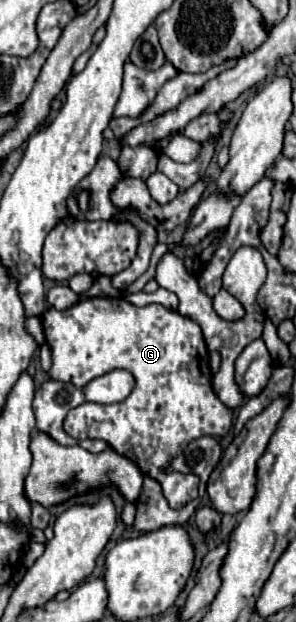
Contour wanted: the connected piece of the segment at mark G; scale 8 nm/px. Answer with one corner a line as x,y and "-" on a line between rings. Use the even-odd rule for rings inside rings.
87,298
77,302
65,312
49,308
43,318
43,330
47,344
51,346
53,366
49,376
59,382
69,382
77,388
83,388
93,378
99,378
117,368
127,370
135,378
135,388
131,394
119,404
81,404
71,410
65,418
65,432
77,440
85,438
101,438
107,442
117,454
129,458
143,474
157,480
163,488
163,496
169,506
179,510
191,500
197,498
197,476
183,474
165,474
161,468
169,464
169,460
183,452
183,448
201,438
201,436
217,436
225,438
233,428
235,412
225,406
217,394
213,392
213,374
209,368
209,350
203,340
203,332
197,322
179,312
165,308
161,304
149,304
145,308
137,308
129,304
125,298

